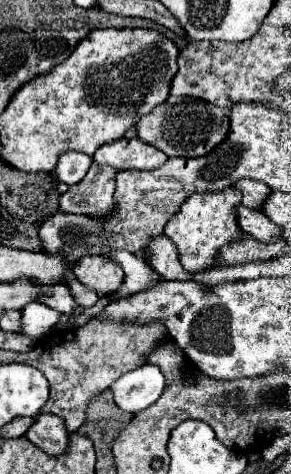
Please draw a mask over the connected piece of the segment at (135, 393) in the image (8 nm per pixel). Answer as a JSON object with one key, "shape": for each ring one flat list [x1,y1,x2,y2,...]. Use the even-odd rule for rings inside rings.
{"shape":[[143,364,111,384,115,404,131,414,137,414,141,408,147,408,157,402,163,394,165,378,157,366]]}

